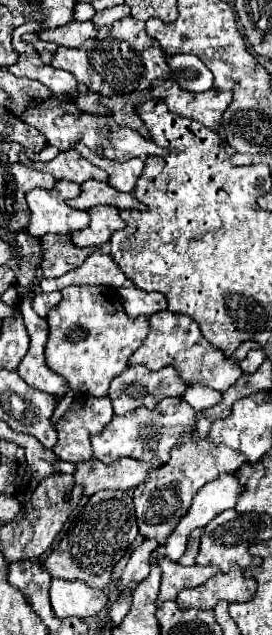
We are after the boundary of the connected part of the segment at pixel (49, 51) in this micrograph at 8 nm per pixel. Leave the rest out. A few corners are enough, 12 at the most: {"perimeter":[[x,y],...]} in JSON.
{"perimeter":[[36,32],[24,34],[24,42],[38,50],[42,62],[50,64],[58,46],[42,42]]}

